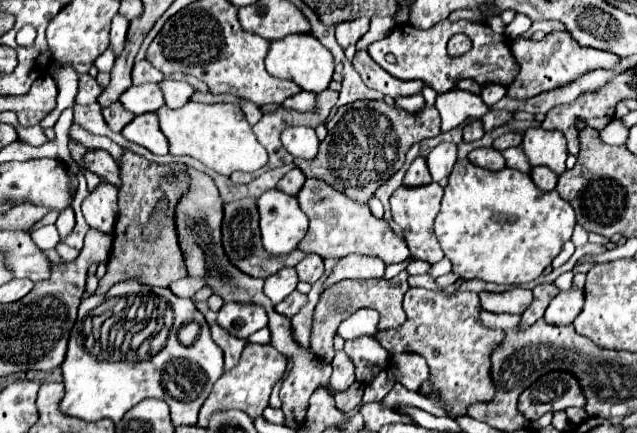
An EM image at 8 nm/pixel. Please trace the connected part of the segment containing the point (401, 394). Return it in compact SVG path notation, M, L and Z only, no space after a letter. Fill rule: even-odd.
M394 384L394 388L386 394L386 398L382 400L382 404L384 404L386 408L394 408L394 406L398 406L398 404L413 405L438 417L447 416L445 410L436 408L430 400L422 396L419 392L406 390L402 384Z

